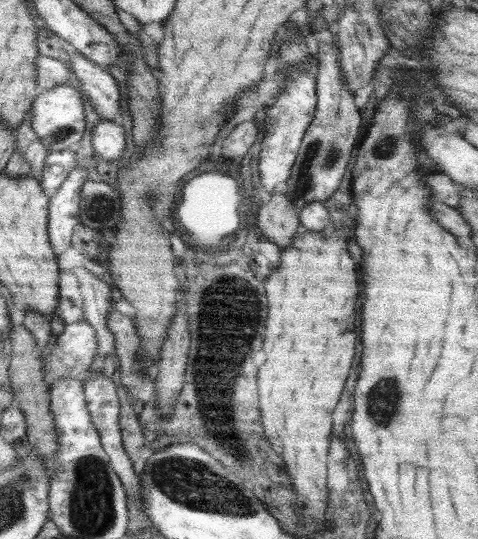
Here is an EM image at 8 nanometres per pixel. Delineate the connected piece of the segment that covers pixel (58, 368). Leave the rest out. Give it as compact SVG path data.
M82 319L64 325L51 350L44 352L43 380L46 387L50 388L51 383L59 379L84 379L96 351L95 345L93 329Z

